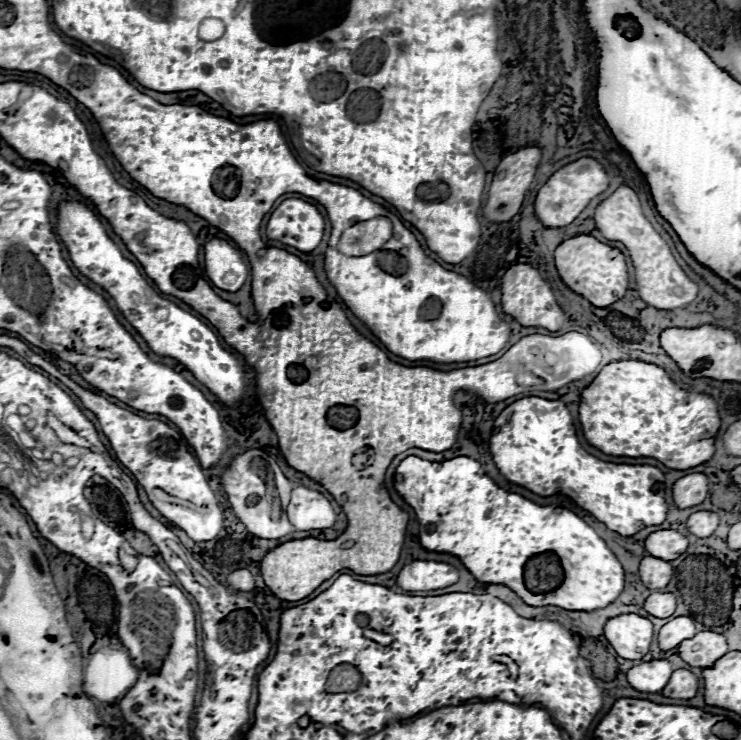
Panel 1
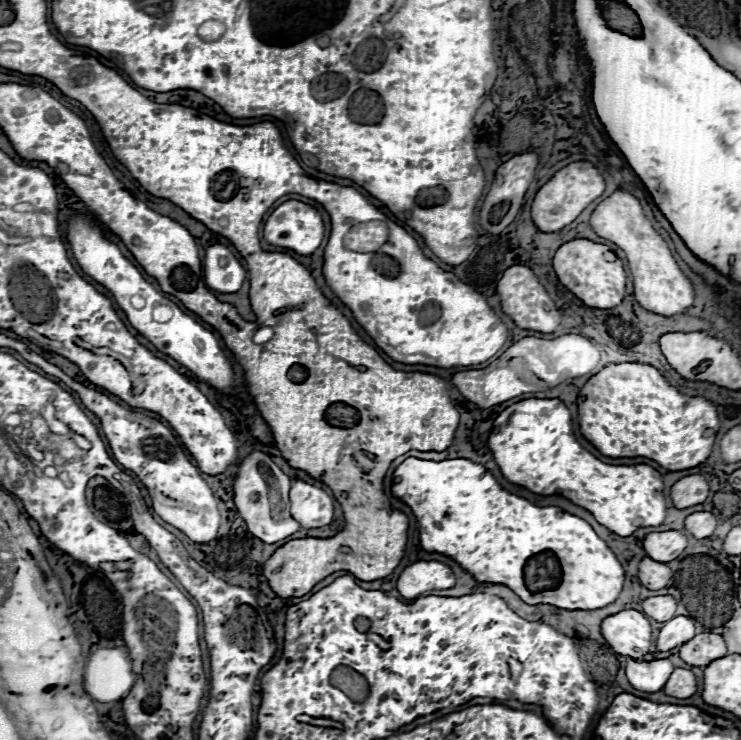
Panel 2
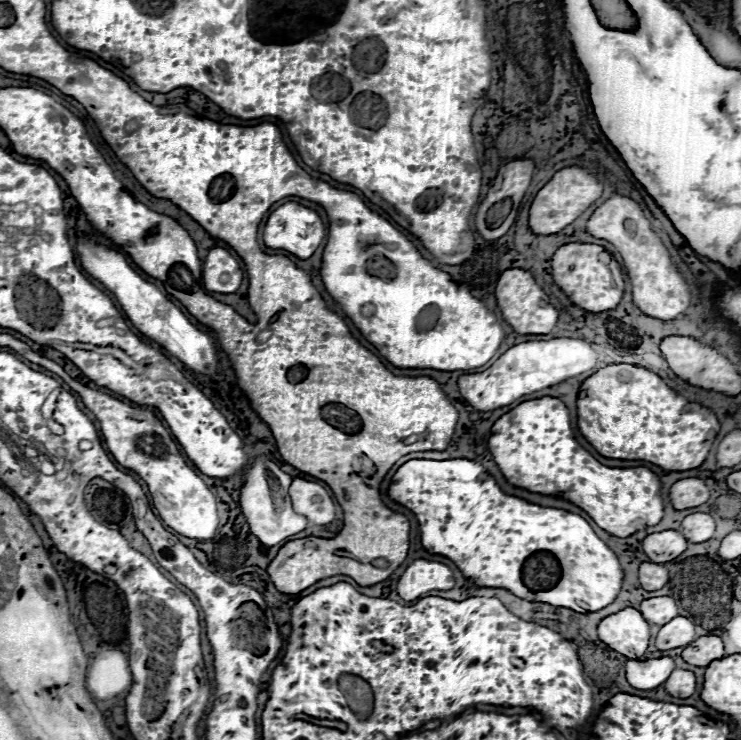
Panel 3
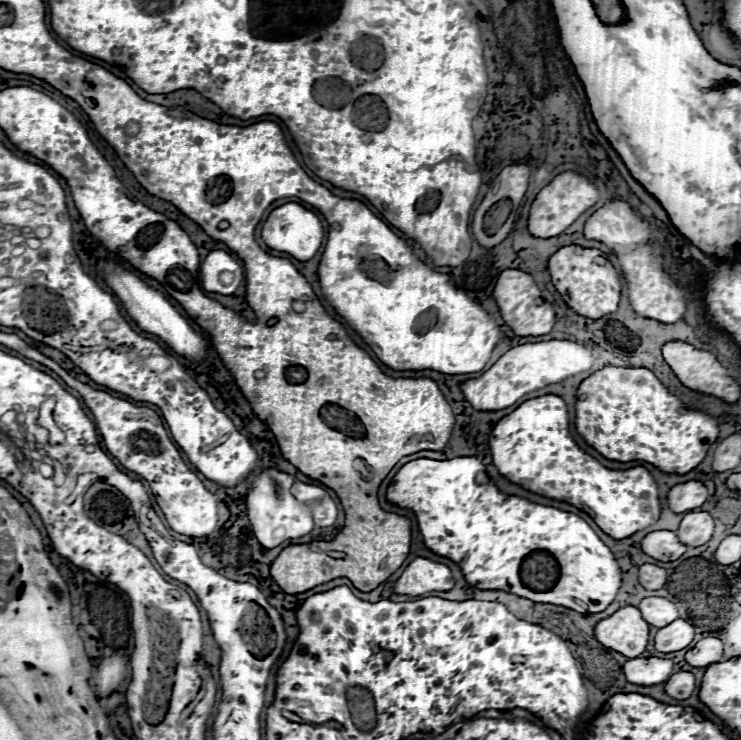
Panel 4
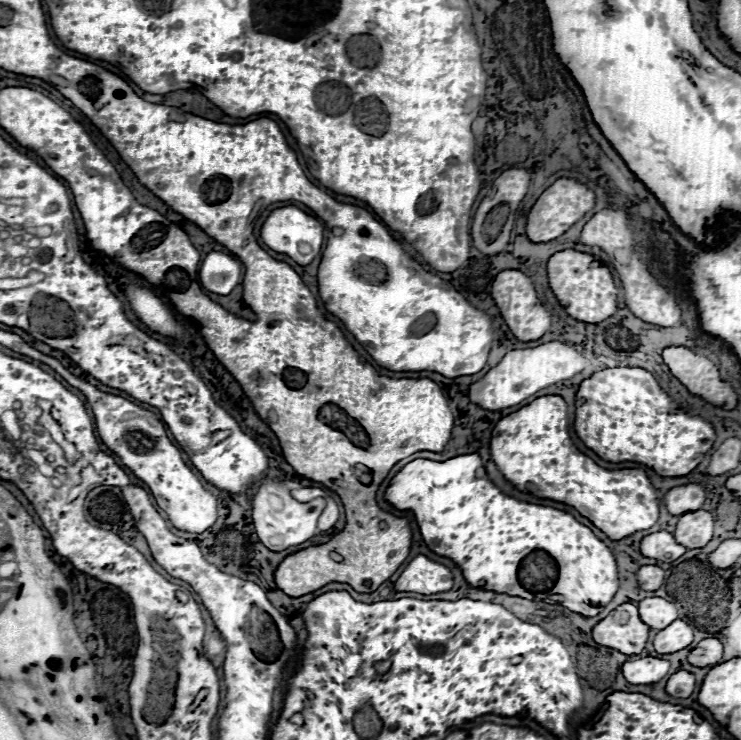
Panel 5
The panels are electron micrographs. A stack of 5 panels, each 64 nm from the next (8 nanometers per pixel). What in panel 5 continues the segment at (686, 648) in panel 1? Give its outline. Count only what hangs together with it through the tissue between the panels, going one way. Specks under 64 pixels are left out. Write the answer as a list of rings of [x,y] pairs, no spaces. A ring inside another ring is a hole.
[[[704,638],[698,646],[688,654],[688,662],[692,666],[704,668],[710,664],[718,664],[722,658],[722,644],[718,638]]]

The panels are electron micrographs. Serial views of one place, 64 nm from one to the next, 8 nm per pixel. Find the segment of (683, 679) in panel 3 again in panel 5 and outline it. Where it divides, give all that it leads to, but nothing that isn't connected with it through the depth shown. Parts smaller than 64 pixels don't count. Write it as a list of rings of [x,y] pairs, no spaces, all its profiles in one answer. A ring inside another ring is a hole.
[[[686,670],[672,674],[666,684],[666,692],[674,698],[688,698],[694,692],[694,674]]]

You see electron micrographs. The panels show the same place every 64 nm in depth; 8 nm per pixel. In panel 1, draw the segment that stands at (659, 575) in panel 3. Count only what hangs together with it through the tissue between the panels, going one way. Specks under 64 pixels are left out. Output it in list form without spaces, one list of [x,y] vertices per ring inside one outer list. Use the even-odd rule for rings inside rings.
[[[646,556],[640,562],[640,578],[642,578],[644,586],[650,588],[650,590],[666,588],[666,584],[672,578],[672,574],[674,574],[674,568],[666,560],[658,560],[658,558]]]

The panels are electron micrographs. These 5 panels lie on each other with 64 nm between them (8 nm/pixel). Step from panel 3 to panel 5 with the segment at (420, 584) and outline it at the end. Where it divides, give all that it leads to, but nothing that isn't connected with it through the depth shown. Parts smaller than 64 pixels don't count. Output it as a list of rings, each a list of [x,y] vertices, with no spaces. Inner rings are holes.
[[[416,556],[394,582],[398,592],[438,594],[452,588],[452,572],[444,564],[438,564],[426,556]]]

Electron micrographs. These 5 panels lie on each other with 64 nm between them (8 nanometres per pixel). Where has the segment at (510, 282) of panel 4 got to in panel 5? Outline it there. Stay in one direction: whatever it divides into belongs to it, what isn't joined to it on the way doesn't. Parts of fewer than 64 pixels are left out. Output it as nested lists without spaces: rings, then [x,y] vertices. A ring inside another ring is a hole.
[[[504,270],[494,278],[492,284],[492,298],[496,302],[496,306],[500,308],[500,314],[506,322],[506,326],[510,328],[510,332],[520,340],[520,342],[532,342],[542,338],[548,328],[550,328],[550,312],[538,304],[538,296],[536,290],[530,282],[528,276],[524,276],[520,270]]]

